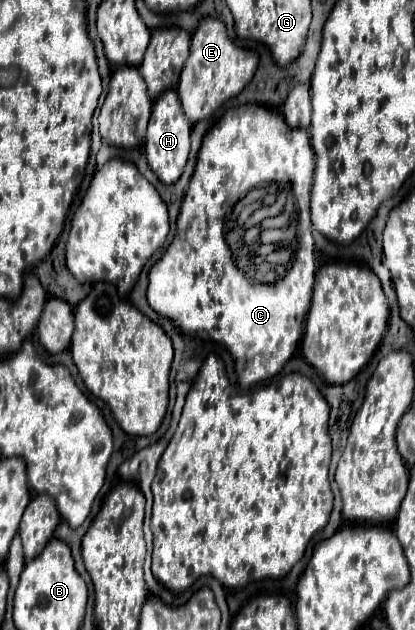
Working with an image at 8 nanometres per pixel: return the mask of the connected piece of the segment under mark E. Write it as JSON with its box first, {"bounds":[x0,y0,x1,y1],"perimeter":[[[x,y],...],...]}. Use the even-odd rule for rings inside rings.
{"bounds":[177,17,259,125],"perimeter":[[[205,17],[193,33],[191,55],[185,61],[179,89],[177,89],[187,121],[191,125],[199,123],[201,119],[209,117],[217,107],[221,107],[227,99],[235,97],[251,81],[257,69],[257,63],[259,63],[259,57],[255,51],[235,47],[235,43],[227,37],[225,23],[213,17]]]}

